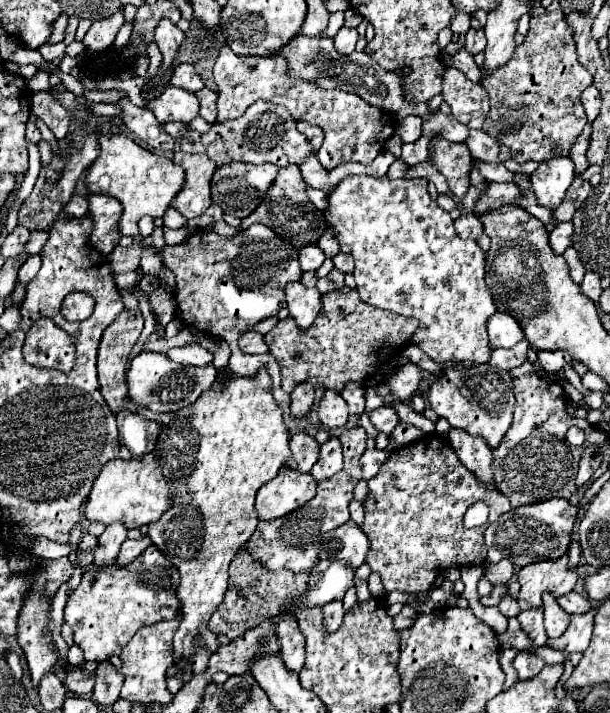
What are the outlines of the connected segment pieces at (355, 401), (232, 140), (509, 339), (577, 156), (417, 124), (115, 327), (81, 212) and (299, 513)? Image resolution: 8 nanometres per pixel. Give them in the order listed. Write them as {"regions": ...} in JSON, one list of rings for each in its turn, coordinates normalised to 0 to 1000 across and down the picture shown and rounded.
{"regions":[[[[584,534],[564,537],[564,546],[561,546],[557,554],[561,554],[564,562],[570,565],[577,582],[593,582],[593,579],[597,579],[597,565],[600,565],[600,560],[597,560],[597,543],[593,543],[590,537],[584,537]]],[[[420,142],[387,170],[351,173],[348,181],[331,189],[331,201],[338,203],[338,217],[354,231],[397,226],[397,229],[449,229],[456,234],[466,234],[472,229],[489,231],[505,215],[515,215],[505,195],[495,187],[489,187],[485,170],[475,164],[475,158],[462,147],[446,147],[436,142]]],[[[810,439],[800,447],[797,461],[800,461],[800,473],[803,473],[803,487],[807,489],[839,487],[852,475],[859,475],[859,470],[852,467],[852,456],[846,456],[846,447],[833,445],[826,439]]],[[[961,173],[957,184],[951,187],[951,192],[944,195],[944,201],[941,201],[941,203],[938,203],[938,209],[934,209],[934,223],[938,223],[938,226],[941,226],[941,231],[944,231],[944,245],[948,245],[948,243],[954,243],[954,240],[964,234],[964,229],[961,229],[961,209],[964,209],[967,184],[970,184],[970,175],[967,175],[967,173]]],[[[689,164],[659,167],[649,187],[659,192],[662,201],[679,201],[692,189],[692,167]]],[[[203,436],[167,467],[164,487],[161,487],[161,537],[164,537],[164,546],[167,546],[167,557],[174,560],[174,565],[184,576],[193,576],[207,562],[210,546],[203,540],[203,520],[210,518],[210,498],[213,498],[220,481],[226,478],[226,473],[233,467],[233,459],[236,459],[236,447],[233,447],[230,436],[226,439]]],[[[118,276],[111,282],[111,288],[105,288],[105,296],[115,299],[115,302],[121,302],[121,304],[128,304],[128,307],[138,304],[144,299],[144,282],[141,282],[141,276]]],[[[577,599],[557,607],[557,621],[564,630],[564,658],[551,666],[541,669],[538,675],[525,675],[521,677],[521,691],[518,697],[502,705],[498,711],[446,728],[446,731],[423,731],[423,739],[416,745],[416,750],[410,753],[410,759],[400,764],[400,770],[436,798],[472,798],[479,804],[495,804],[511,798],[511,792],[518,792],[521,787],[521,776],[525,776],[525,759],[528,753],[557,739],[561,734],[567,734],[574,728],[570,719],[570,705],[580,697],[580,680],[593,672],[593,655],[590,655],[590,641],[600,633],[600,604],[593,599]]]]}

